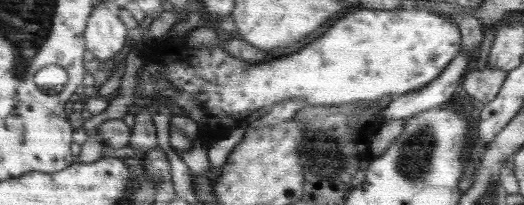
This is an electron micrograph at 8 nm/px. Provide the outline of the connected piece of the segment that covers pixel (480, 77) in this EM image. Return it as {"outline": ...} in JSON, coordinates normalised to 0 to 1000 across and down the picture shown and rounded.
{"outline":[[[927,312],[920,341],[906,337],[885,361],[884,439],[906,502],[924,512],[948,468],[968,380],[968,346],[941,341]]]}

